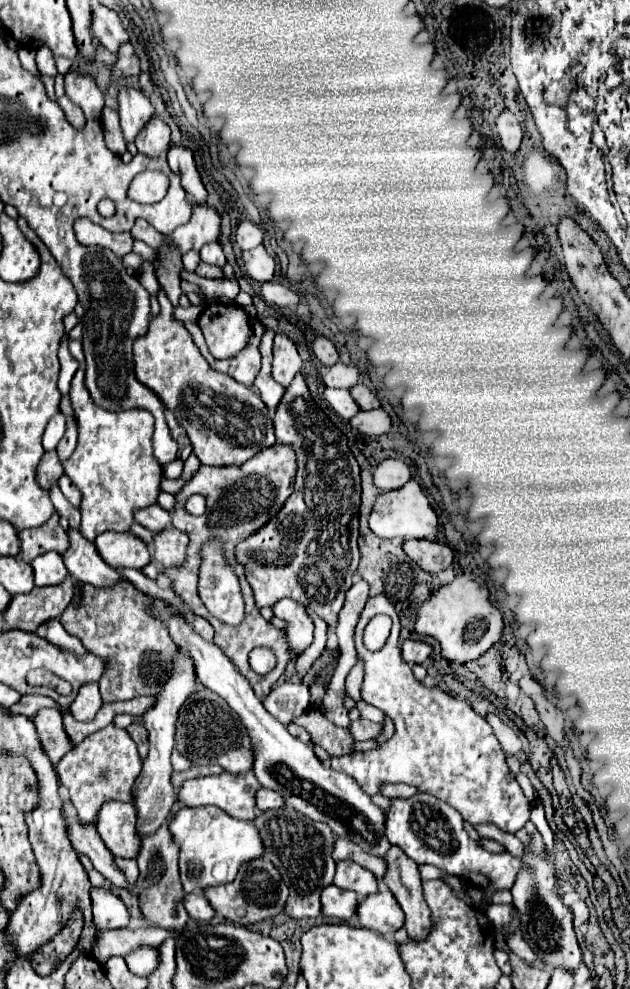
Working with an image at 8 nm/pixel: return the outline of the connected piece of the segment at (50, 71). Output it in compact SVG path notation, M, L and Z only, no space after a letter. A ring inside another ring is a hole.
M40 46L38 54L36 54L36 62L38 62L38 70L44 76L56 76L56 66L54 66L54 56L50 52L48 46Z

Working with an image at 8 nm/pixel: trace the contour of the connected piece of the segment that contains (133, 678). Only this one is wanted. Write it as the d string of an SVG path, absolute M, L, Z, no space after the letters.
M120 582L112 588L94 588L84 584L82 602L78 606L70 604L60 618L66 632L78 636L90 652L104 658L106 662L104 674L98 682L102 702L152 696L162 688L166 680L170 658L174 654L174 642L168 636L164 624L160 624L160 620L148 612L148 604L152 604L152 598L134 588L130 582Z

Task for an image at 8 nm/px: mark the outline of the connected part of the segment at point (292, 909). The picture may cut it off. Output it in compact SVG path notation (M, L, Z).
M288 804L272 812L260 812L252 820L252 824L260 832L264 844L264 858L268 858L276 866L282 880L290 888L284 914L294 920L320 916L320 906L322 906L320 892L328 884L332 884L334 878L334 860L330 856L336 840L334 832L328 828L328 824L314 822L308 820L306 816L300 816L300 812L288 808Z

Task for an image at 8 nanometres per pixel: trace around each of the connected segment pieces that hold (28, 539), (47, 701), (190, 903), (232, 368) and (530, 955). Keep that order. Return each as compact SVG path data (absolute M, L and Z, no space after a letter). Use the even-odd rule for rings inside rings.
M54 514L46 524L30 530L22 530L18 534L20 538L20 552L24 562L32 562L36 556L56 550L66 552L68 548L68 534L58 524L58 514Z
M24 696L22 700L26 700L26 716L34 716L44 706L48 706L48 708L56 706L56 702L52 698L44 698L44 696Z
M186 894L184 896L184 908L186 908L188 916L194 920L208 922L214 916L214 910L208 904L208 900L204 898L204 894Z
M258 320L252 322L252 335L248 342L248 348L244 348L244 352L238 352L236 356L232 356L228 360L216 360L208 352L204 336L202 336L202 330L200 330L200 326L196 322L184 322L184 326L188 328L188 332L194 338L194 344L200 348L202 356L208 360L208 364L214 370L232 376L234 380L238 380L244 386L252 386L254 384L254 378L256 378L256 374L260 370L260 350L258 350L258 344L260 344L261 337L264 334L264 328L262 328L262 324Z
M514 932L514 934L508 936L508 946L510 946L510 950L512 950L516 956L520 956L526 964L534 964L534 962L536 962L536 954L534 954L532 948L526 944L526 940L522 938L520 932Z

